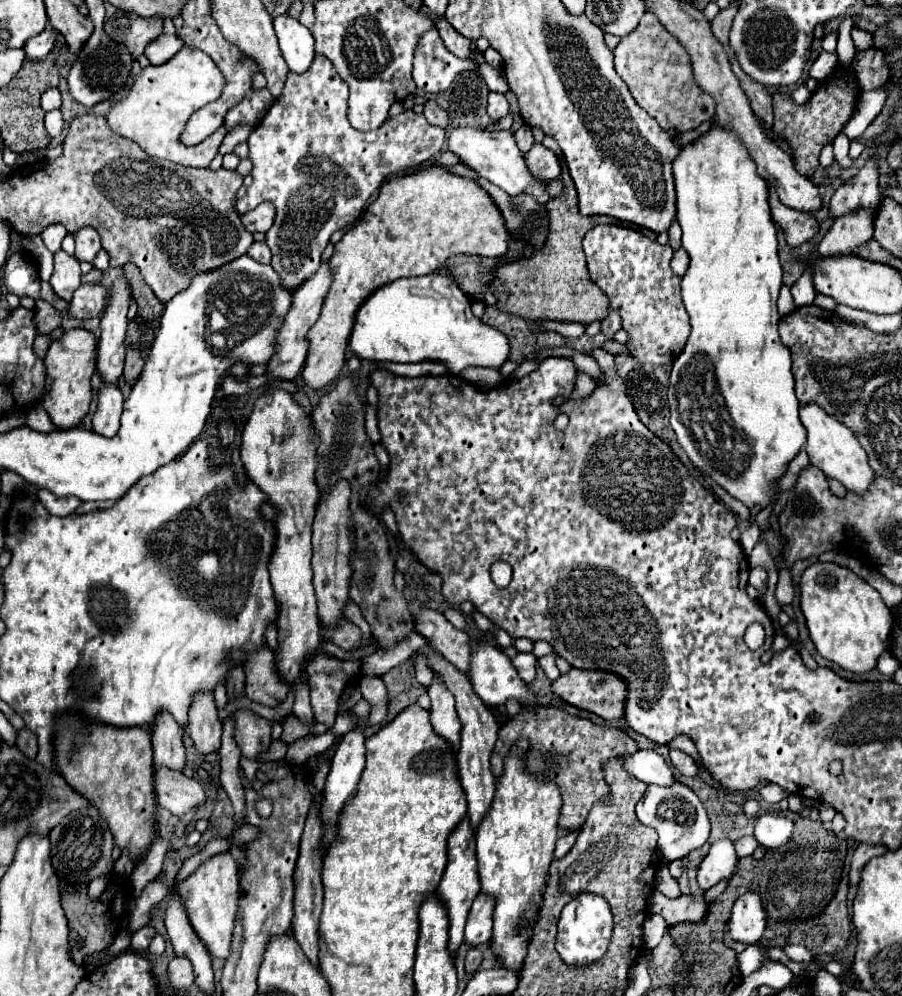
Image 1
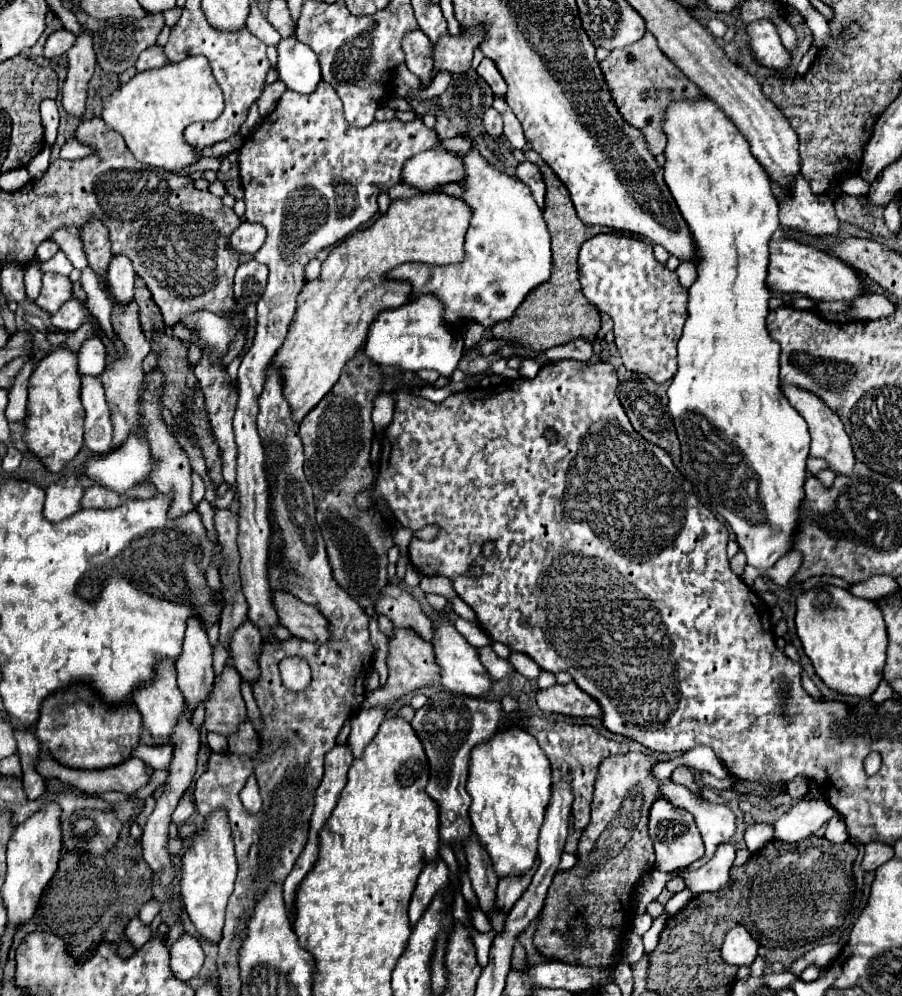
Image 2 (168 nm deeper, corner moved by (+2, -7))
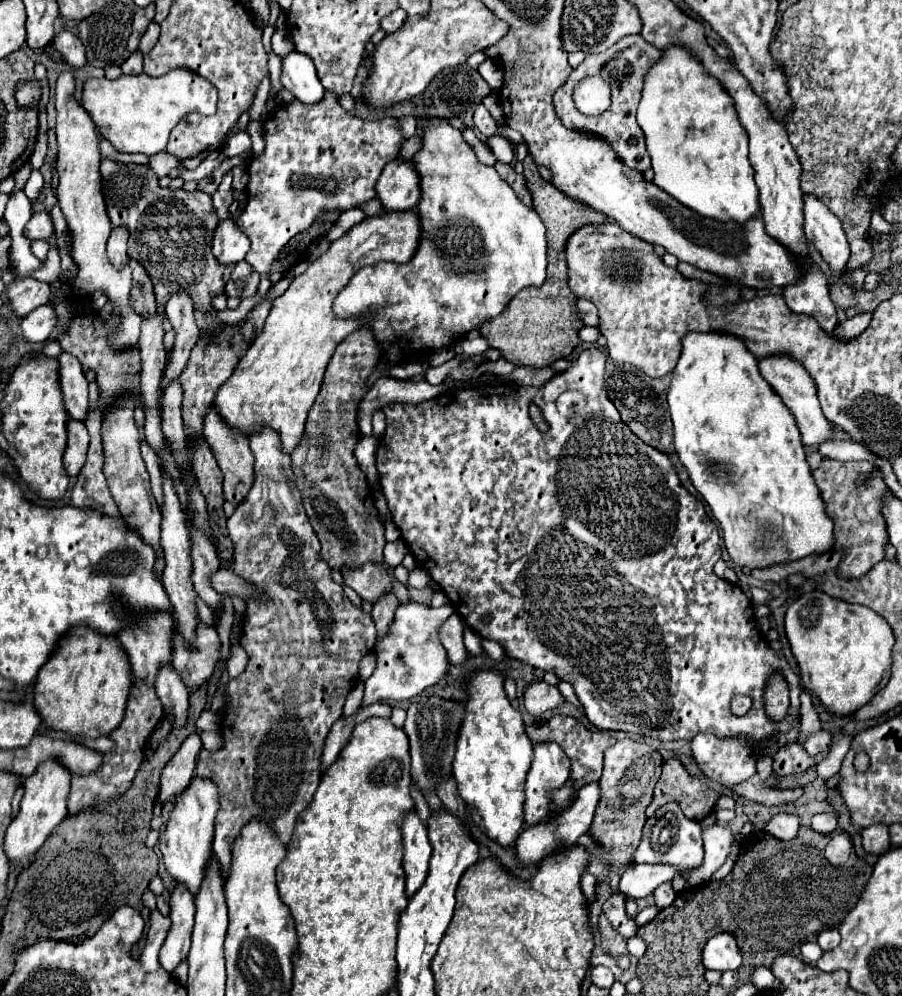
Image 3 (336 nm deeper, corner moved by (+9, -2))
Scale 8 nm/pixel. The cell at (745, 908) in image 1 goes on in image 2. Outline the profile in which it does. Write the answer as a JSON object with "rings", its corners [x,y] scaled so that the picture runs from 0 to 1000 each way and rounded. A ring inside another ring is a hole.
{"rings":[[[814,930],[798,952],[798,960],[807,970],[834,970],[840,960],[840,946],[829,938],[825,930]]]}

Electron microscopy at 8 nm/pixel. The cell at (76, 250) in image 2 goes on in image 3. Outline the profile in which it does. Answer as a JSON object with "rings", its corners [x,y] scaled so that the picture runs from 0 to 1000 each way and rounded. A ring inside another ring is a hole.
{"rings":[[[39,214],[32,224],[28,226],[28,236],[39,242],[39,240],[48,240],[54,242],[59,238],[59,220],[54,214]]]}

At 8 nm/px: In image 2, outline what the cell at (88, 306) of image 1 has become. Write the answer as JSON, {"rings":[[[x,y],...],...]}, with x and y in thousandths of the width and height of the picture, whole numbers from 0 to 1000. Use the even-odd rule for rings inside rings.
{"rings":[[[78,299],[75,303],[69,305],[69,309],[55,317],[55,325],[64,333],[80,333],[84,331],[95,319],[100,319],[100,313],[95,305],[91,305],[84,299]]]}

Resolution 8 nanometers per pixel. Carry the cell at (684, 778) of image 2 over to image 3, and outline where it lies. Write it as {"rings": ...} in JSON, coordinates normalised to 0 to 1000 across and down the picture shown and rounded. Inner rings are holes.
{"rings":[[[739,762],[735,766],[735,776],[728,784],[724,804],[717,810],[717,818],[722,818],[728,810],[742,804],[748,804],[764,822],[773,824],[777,822],[777,818],[790,814],[795,802],[797,794],[784,790],[779,784],[764,778],[753,762]]]}

